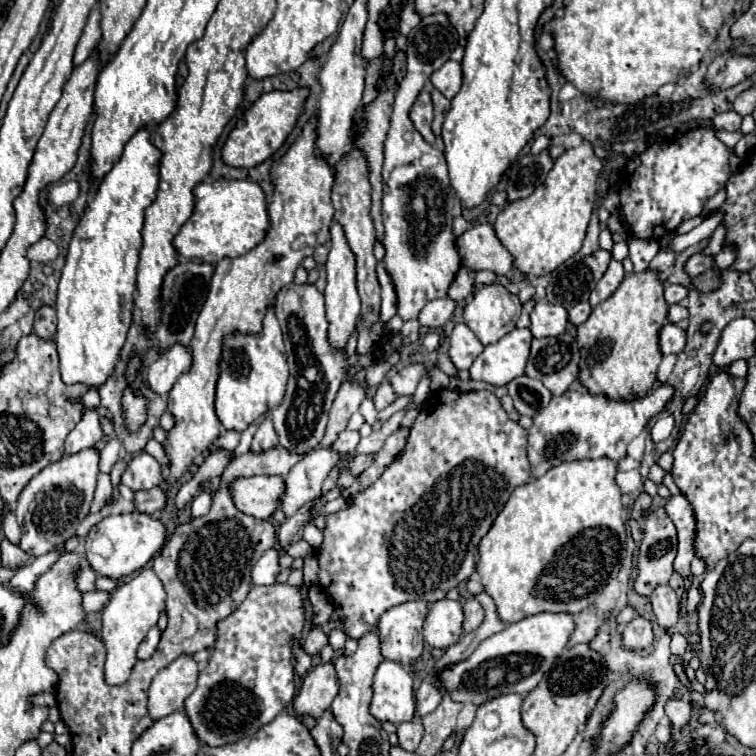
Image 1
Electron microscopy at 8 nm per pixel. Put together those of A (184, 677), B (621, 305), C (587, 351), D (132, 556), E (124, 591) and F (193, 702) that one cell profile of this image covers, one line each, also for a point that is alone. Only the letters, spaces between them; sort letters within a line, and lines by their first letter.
A
B C
D
E
F

